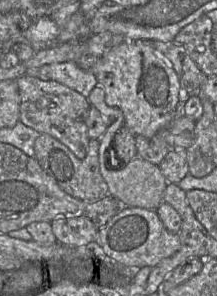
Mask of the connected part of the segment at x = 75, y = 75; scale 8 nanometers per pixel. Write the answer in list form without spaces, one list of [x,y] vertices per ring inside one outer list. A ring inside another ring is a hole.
[[[74,61],[46,64],[26,71],[28,76],[41,80],[57,81],[88,97],[91,90],[98,84],[91,70],[84,70]]]

